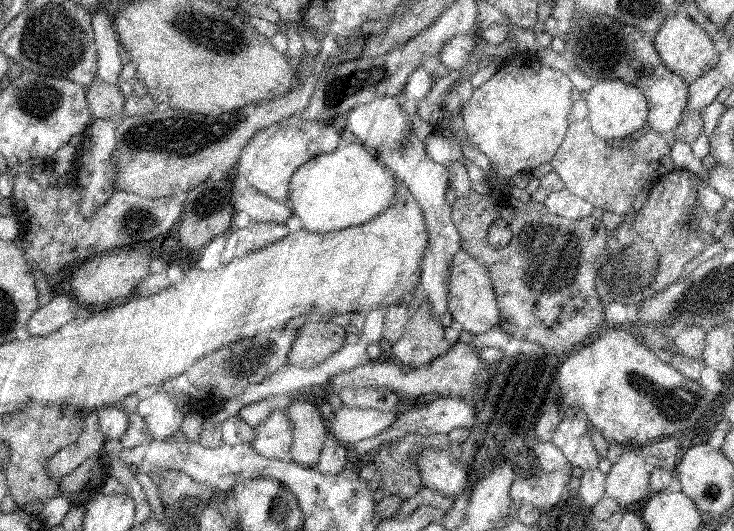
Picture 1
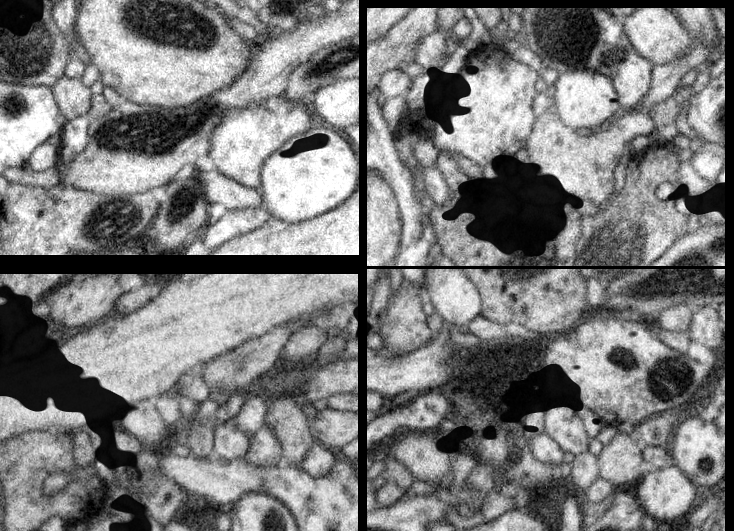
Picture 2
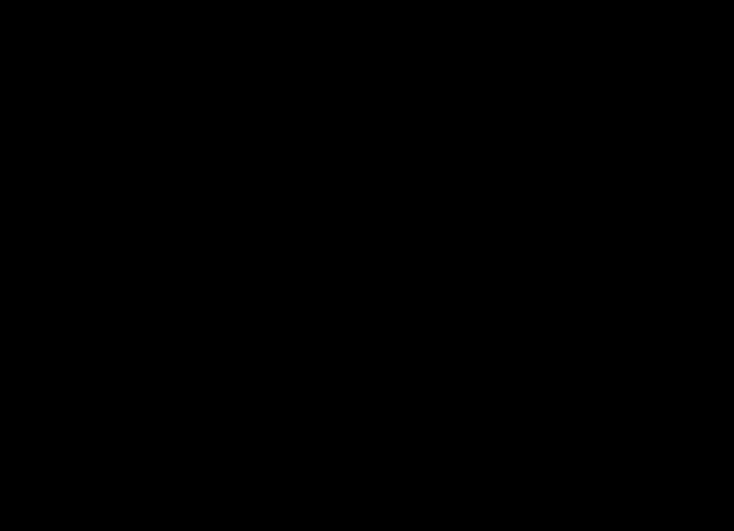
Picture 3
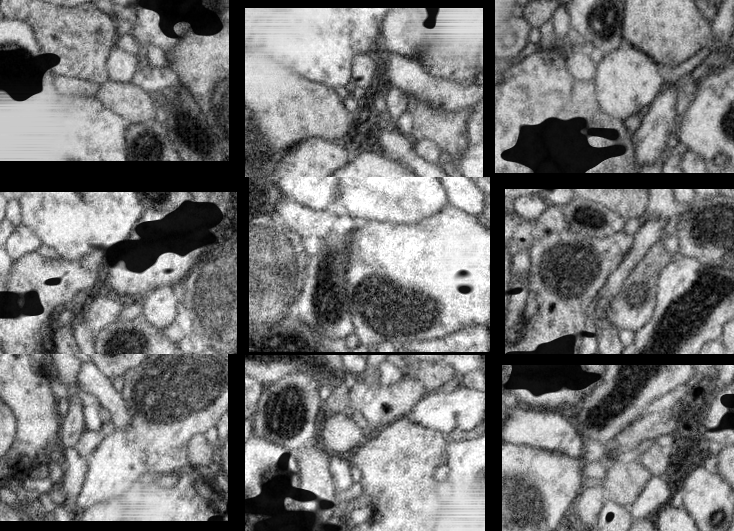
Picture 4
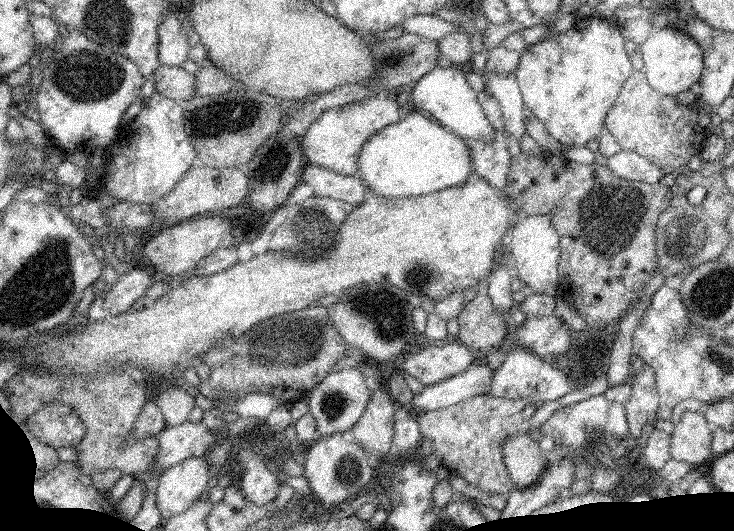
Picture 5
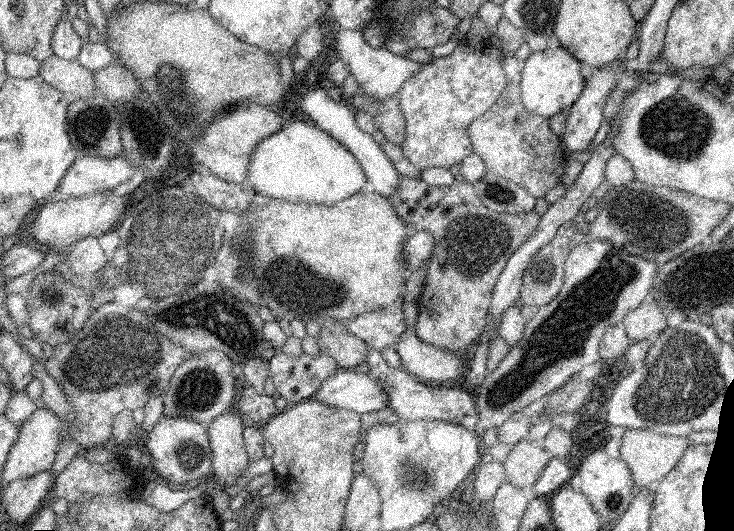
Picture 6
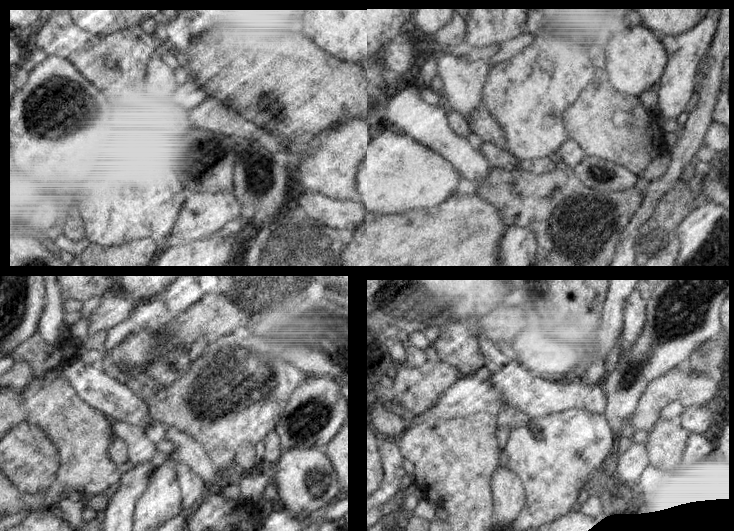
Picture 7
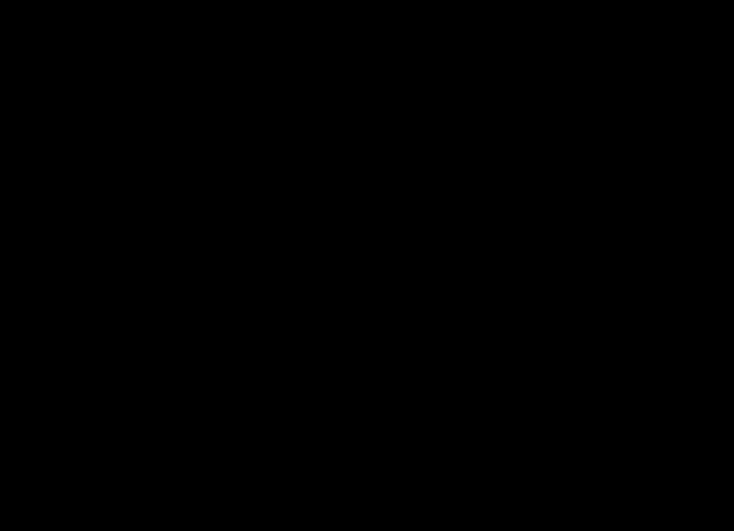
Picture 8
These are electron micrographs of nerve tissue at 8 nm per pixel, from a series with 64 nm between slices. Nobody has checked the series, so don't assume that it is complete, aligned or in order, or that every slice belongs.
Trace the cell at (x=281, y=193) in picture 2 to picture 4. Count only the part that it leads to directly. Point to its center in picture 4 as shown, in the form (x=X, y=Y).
(x=388, y=183)

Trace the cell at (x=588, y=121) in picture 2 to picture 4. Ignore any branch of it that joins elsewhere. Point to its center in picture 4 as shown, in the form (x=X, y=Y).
(x=628, y=80)

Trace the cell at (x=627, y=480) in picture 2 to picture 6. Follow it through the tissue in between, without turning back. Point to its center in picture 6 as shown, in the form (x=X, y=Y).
(x=526, y=463)

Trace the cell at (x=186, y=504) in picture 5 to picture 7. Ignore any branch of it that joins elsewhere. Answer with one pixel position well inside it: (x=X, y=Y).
(x=162, y=502)

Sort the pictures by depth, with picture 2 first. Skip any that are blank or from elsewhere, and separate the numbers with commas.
2, 1, 5, 7, 6, 4

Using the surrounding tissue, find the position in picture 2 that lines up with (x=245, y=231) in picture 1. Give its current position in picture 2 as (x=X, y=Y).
(x=224, y=222)

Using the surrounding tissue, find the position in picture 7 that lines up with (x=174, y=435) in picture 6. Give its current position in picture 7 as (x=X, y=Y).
(x=297, y=460)

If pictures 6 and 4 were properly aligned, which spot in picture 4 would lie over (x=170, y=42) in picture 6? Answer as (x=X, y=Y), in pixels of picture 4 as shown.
(x=221, y=56)

